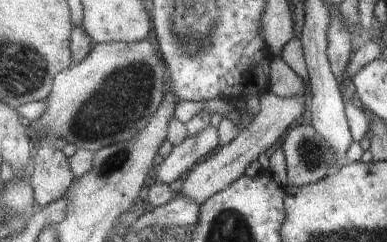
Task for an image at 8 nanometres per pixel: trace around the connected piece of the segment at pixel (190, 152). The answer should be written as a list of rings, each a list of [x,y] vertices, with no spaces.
[[[211,125],[208,129],[204,129],[200,135],[188,137],[184,143],[173,147],[169,156],[163,159],[157,169],[156,180],[167,184],[174,183],[184,173],[191,172],[202,157],[214,153],[220,143],[219,128]]]

